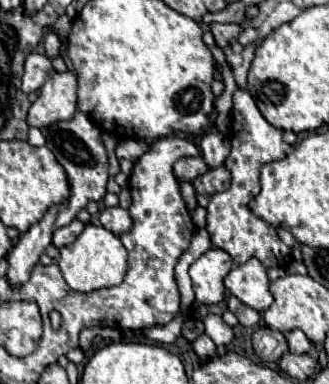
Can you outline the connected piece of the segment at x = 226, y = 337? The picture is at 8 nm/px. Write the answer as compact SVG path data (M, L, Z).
M207 314L205 320L203 320L203 324L205 324L205 334L207 334L217 346L227 346L227 344L233 340L233 330L231 330L231 326L227 326L227 324L223 322L221 316L217 316L217 314Z

